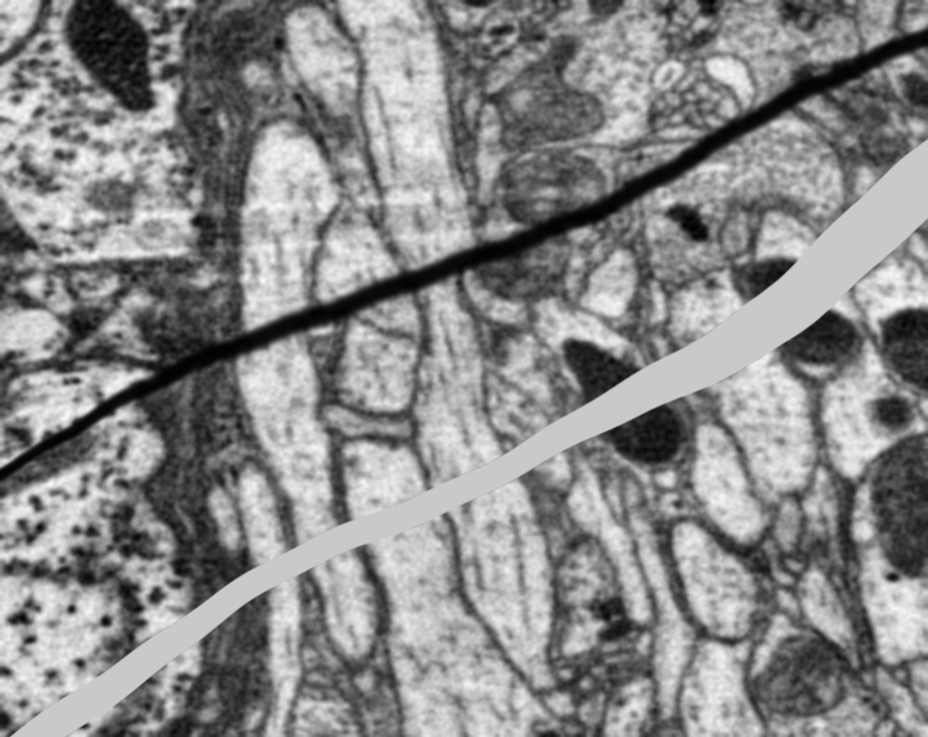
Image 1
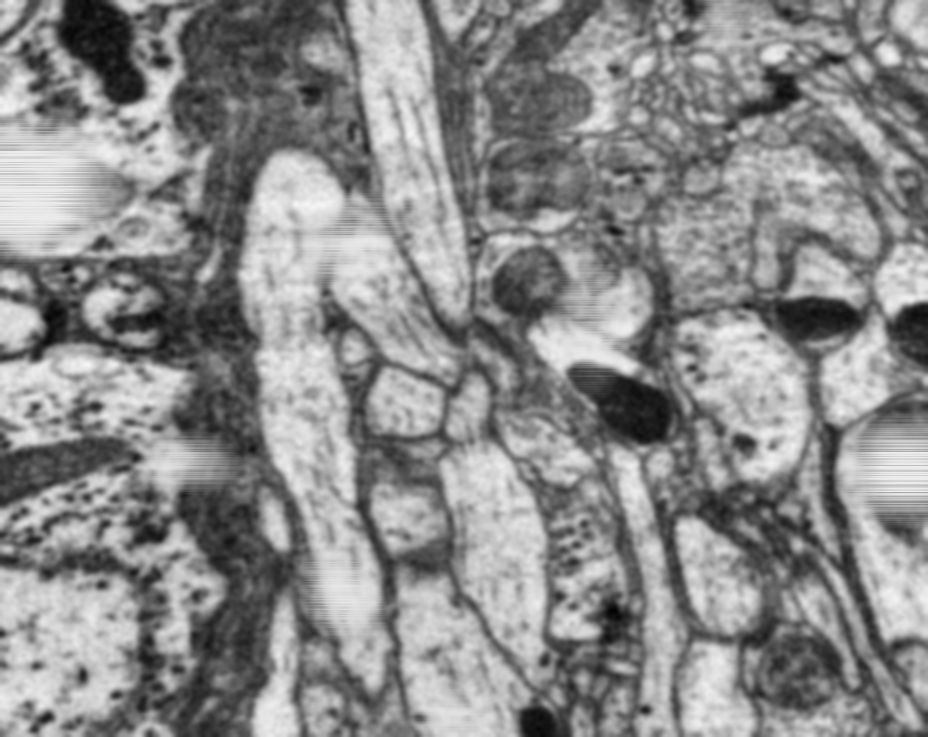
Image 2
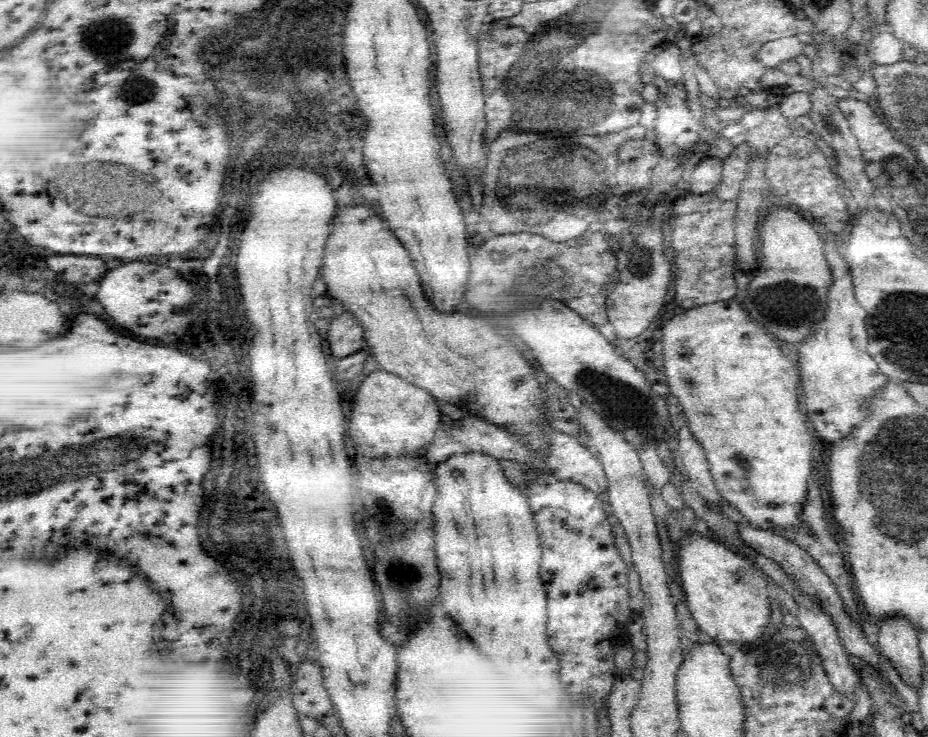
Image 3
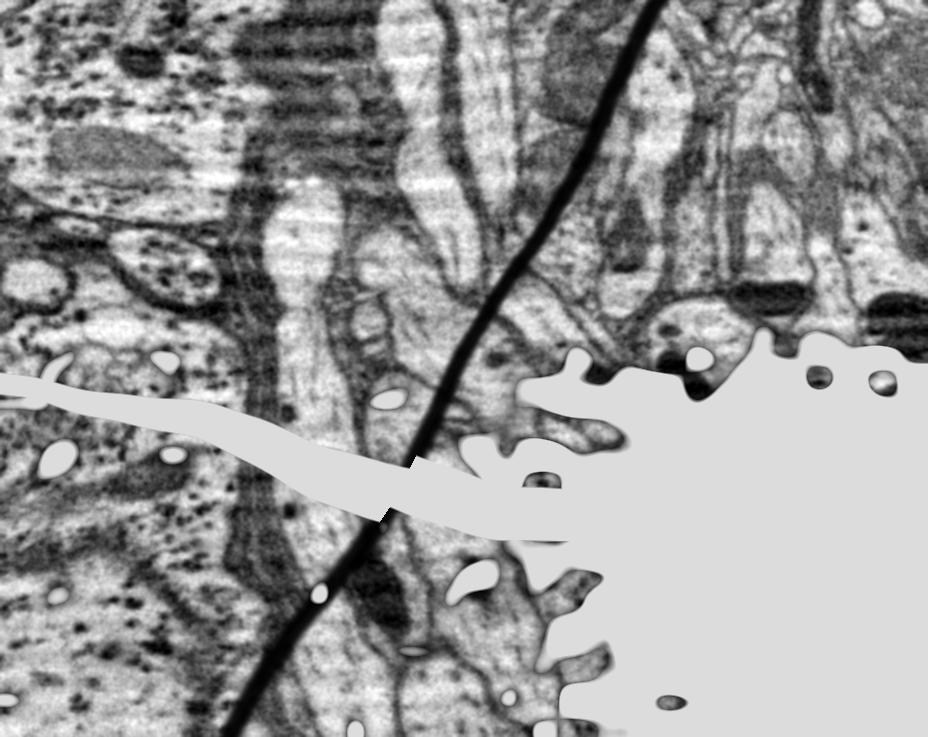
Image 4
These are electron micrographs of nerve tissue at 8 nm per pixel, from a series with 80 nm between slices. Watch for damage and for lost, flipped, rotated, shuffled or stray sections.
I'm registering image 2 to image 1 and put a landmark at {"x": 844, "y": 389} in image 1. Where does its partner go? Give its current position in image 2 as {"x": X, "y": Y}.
{"x": 849, "y": 366}

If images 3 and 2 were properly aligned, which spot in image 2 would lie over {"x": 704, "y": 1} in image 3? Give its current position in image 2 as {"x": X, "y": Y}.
{"x": 688, "y": 1}

